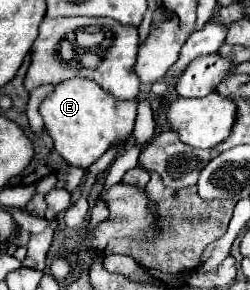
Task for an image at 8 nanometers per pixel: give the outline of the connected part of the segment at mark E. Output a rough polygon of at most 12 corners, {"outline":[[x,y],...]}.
{"outline":[[89,79],[59,83],[39,105],[55,151],[91,167],[129,139],[137,101]]}

